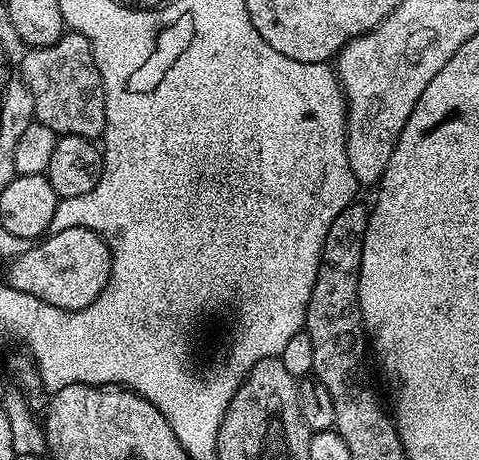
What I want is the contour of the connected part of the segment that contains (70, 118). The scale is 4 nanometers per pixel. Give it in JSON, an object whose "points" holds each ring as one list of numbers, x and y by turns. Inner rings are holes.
{"points":[[63,33,50,46,27,49,22,56,22,79,32,96,34,117,59,136,75,134,98,140,106,129,106,93,96,68,92,44,83,34]]}

